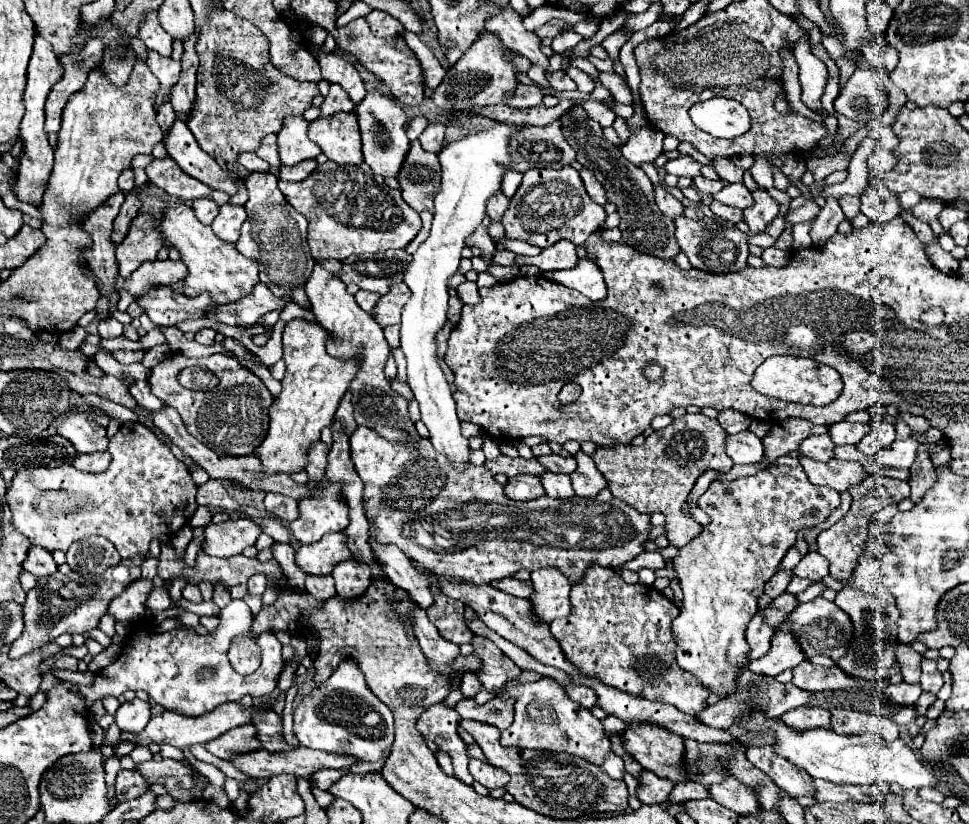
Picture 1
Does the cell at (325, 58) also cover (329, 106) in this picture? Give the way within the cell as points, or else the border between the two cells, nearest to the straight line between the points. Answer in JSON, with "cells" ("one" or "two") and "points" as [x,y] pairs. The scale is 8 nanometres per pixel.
{"cells":"two","points":[[330,83],[340,84],[341,86],[344,86],[345,90],[347,91],[347,94],[349,94],[349,98],[351,98],[351,100],[356,105]]}

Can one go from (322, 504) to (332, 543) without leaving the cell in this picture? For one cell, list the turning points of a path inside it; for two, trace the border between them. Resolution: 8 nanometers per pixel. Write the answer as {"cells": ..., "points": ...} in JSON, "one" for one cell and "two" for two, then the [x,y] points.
{"cells":"two","points":[[304,545],[318,542],[321,538],[324,538],[325,534],[344,530]]}

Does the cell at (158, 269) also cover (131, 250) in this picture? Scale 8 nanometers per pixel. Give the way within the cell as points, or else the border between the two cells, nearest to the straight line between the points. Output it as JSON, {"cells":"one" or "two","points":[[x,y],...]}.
{"cells":"two","points":[[118,274],[128,278],[139,266],[143,265],[143,262],[157,259]]}

